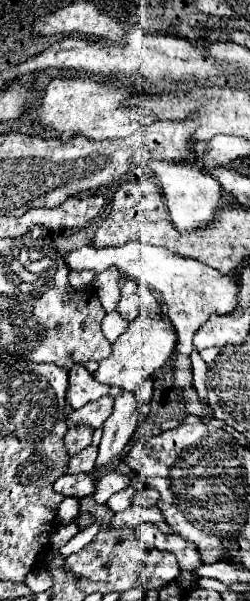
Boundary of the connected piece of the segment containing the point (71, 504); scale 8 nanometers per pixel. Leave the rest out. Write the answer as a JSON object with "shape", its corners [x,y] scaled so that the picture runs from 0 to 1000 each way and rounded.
{"shape":[[[256,827],[256,834],[232,840],[232,854],[224,854],[224,867],[240,874],[272,874],[288,867],[304,867],[304,857],[312,854],[312,830],[288,830],[288,827]]]}

